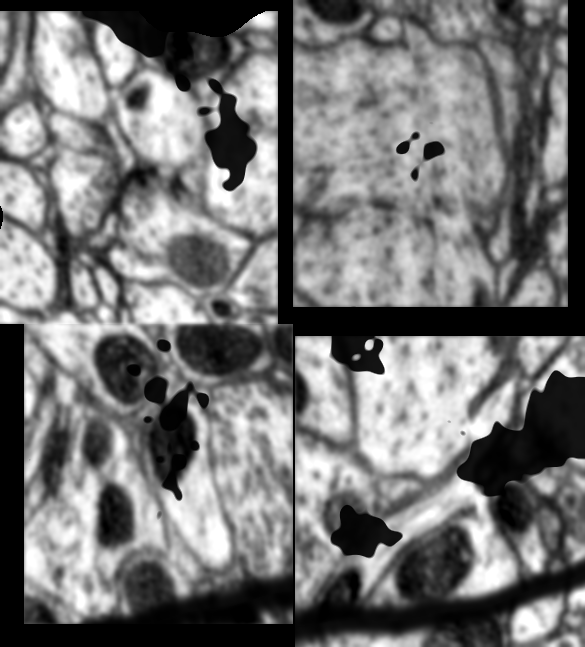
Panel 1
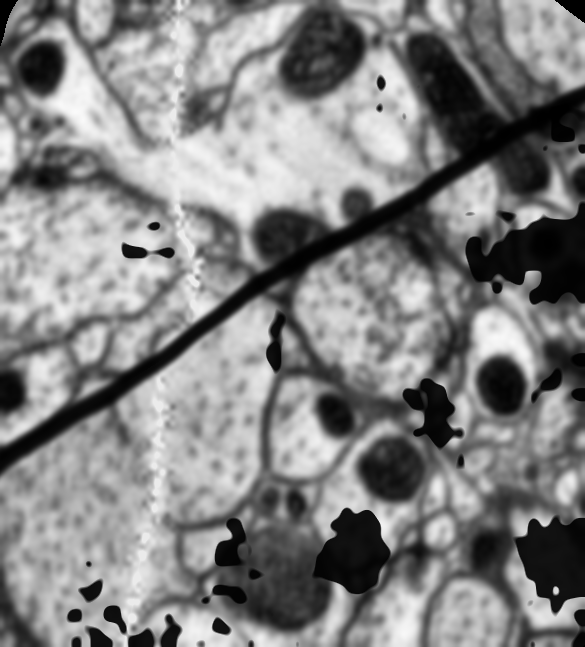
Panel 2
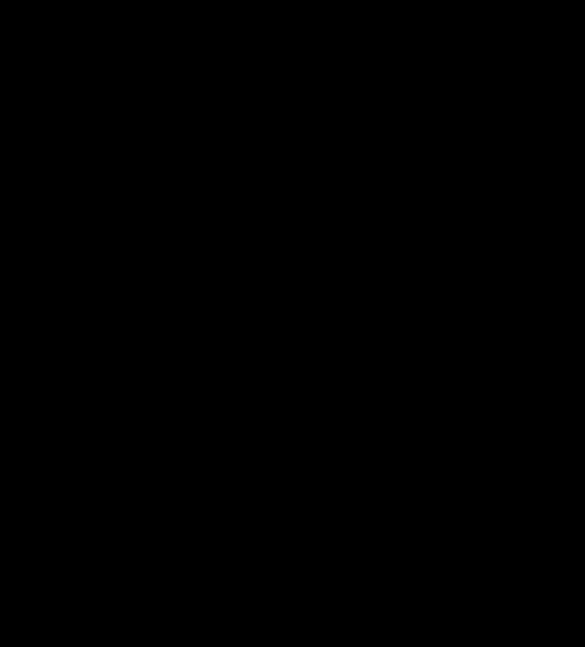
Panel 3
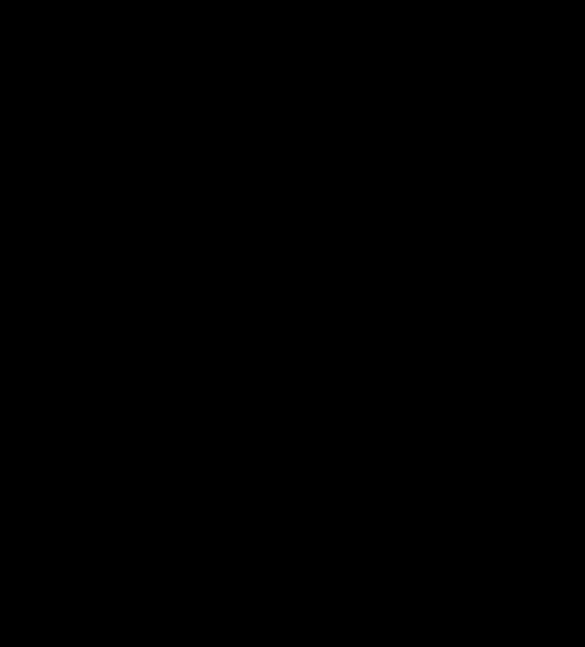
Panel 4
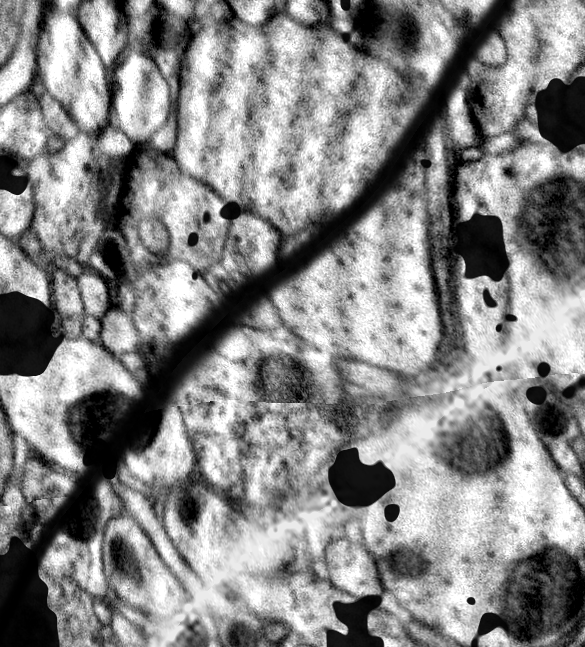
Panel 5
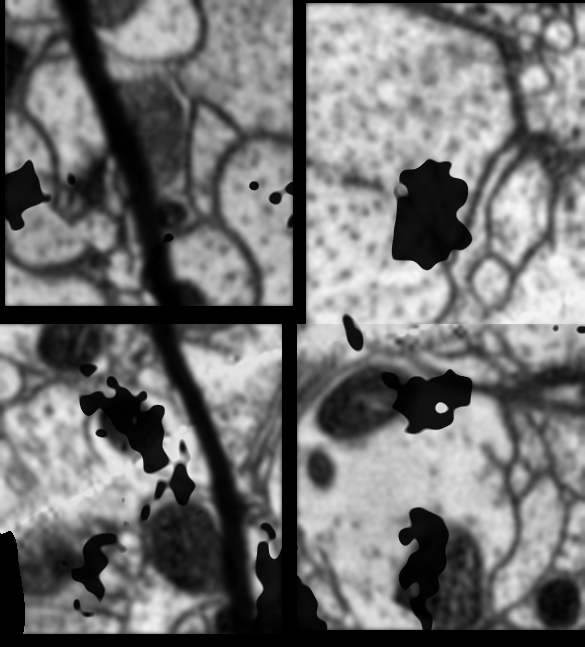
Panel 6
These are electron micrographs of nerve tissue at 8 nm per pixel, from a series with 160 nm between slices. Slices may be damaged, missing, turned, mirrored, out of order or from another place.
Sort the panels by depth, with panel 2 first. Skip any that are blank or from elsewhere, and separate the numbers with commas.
2, 6, 1, 5

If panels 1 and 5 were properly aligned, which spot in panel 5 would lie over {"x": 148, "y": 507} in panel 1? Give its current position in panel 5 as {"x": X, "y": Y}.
{"x": 116, "y": 491}

